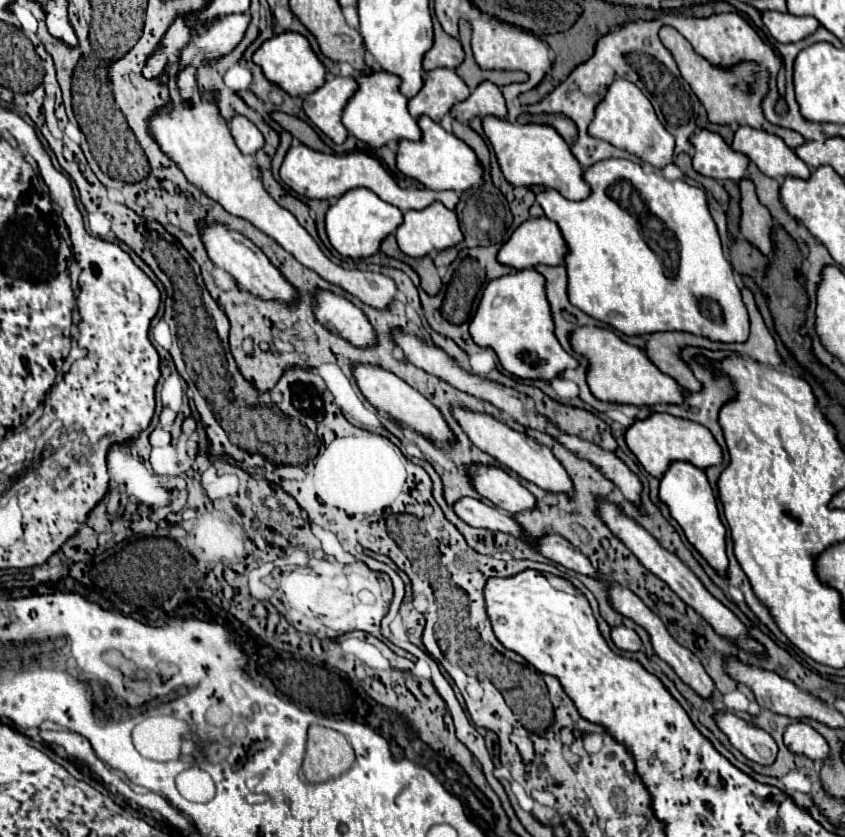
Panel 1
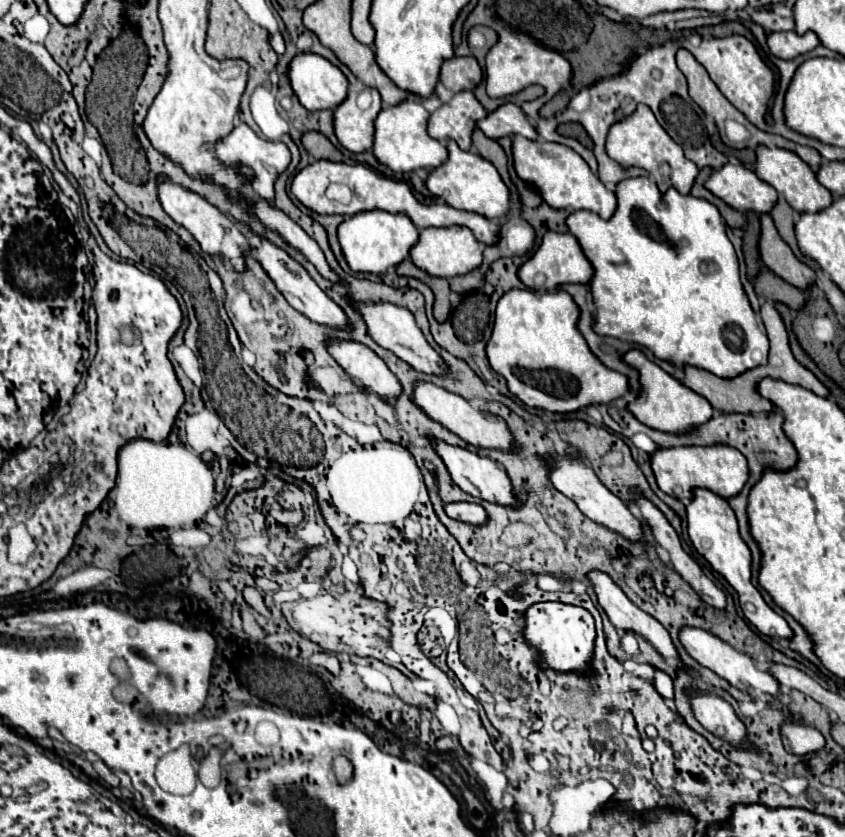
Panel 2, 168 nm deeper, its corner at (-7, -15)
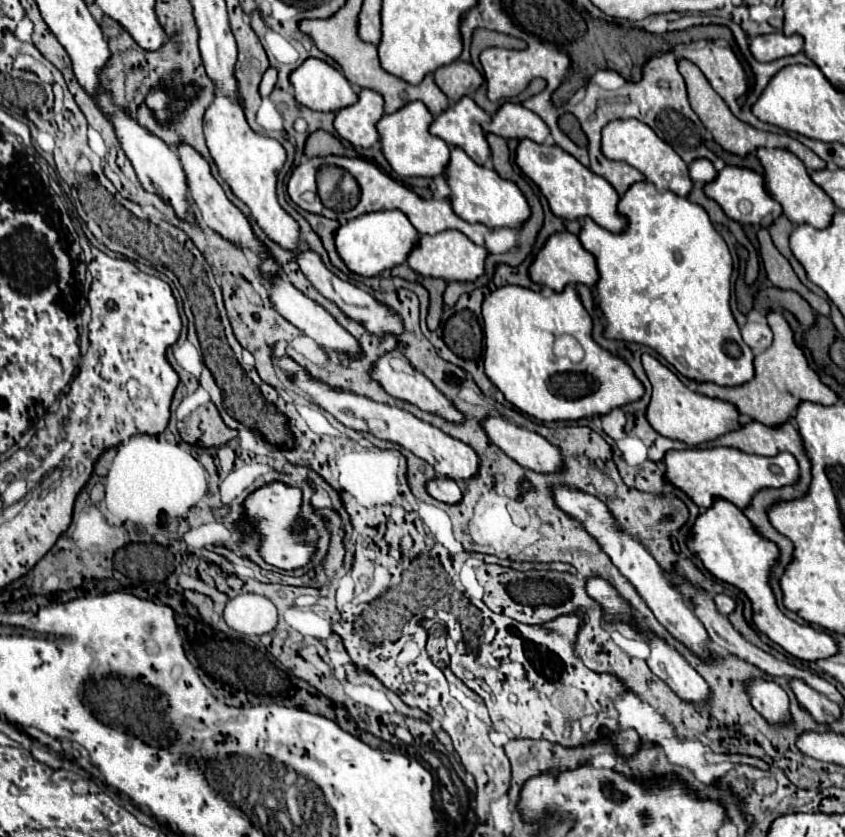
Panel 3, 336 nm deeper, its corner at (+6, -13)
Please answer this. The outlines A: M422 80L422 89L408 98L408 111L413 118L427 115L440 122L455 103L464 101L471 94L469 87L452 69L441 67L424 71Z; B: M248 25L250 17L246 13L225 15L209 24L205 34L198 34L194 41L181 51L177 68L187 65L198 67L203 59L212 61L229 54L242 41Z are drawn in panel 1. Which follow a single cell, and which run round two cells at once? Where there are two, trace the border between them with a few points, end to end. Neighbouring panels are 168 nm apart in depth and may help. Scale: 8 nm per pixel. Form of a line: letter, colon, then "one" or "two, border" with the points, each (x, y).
A: one
B: one

